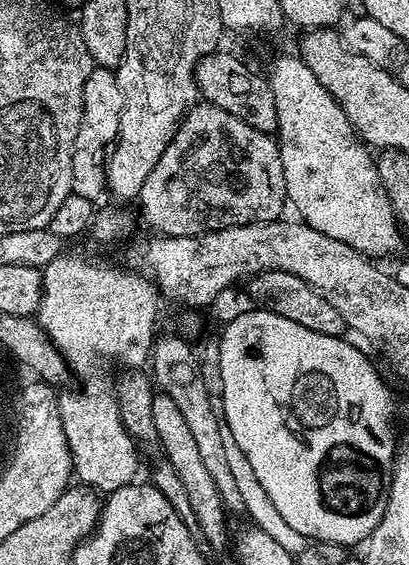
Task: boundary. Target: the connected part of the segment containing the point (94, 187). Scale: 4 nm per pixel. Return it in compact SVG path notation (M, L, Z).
M95 66L84 80L82 119L76 132L76 144L72 152L72 191L84 196L84 200L97 203L101 194L107 193L106 159L108 151L118 139L120 116L124 112L124 92L120 92L117 73L104 66Z

